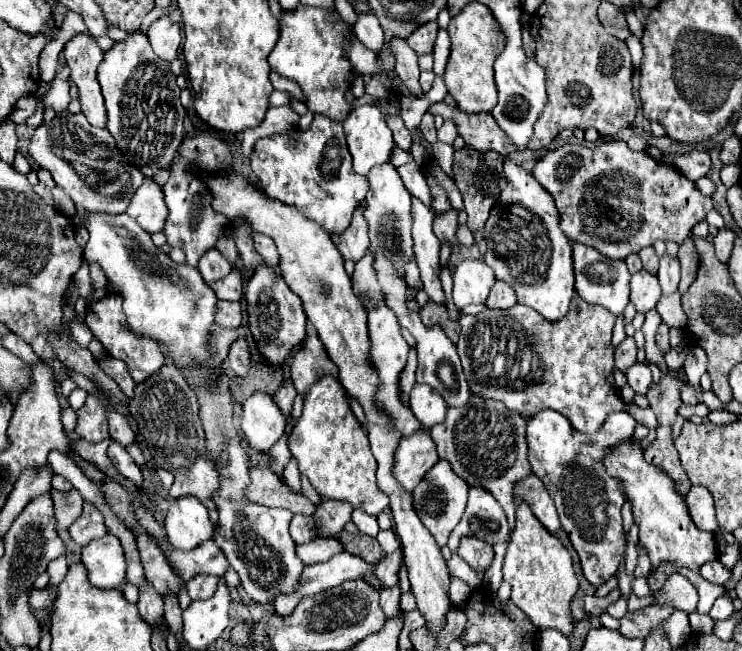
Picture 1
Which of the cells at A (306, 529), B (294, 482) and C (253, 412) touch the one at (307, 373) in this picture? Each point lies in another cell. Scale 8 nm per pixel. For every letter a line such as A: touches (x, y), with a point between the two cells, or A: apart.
A: apart
B: apart
C: apart

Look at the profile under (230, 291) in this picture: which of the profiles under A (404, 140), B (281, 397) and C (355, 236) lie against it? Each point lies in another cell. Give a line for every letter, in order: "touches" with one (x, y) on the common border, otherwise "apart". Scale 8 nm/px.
A: apart
B: apart
C: apart

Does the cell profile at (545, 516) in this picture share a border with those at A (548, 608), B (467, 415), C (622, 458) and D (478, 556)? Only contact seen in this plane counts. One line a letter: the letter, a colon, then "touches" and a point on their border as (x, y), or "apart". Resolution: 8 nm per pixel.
A: touches (536, 516)
B: touches (517, 485)
C: apart
D: apart

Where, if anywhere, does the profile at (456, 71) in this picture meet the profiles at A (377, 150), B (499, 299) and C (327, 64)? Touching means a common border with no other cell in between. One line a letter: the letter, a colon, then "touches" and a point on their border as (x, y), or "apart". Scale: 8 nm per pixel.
A: apart
B: apart
C: apart

